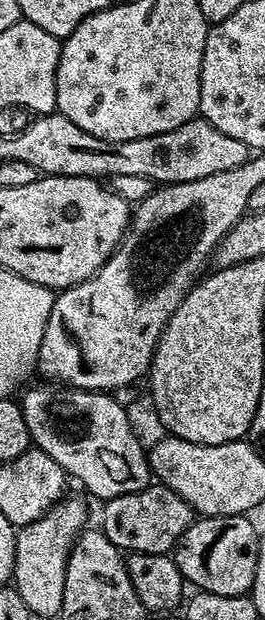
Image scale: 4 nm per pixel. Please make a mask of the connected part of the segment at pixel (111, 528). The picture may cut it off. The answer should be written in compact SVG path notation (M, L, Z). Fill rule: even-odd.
M151 485L136 493L112 497L101 504L102 523L100 529L123 553L152 553L164 555L178 546L178 538L192 522L190 506L172 489Z

